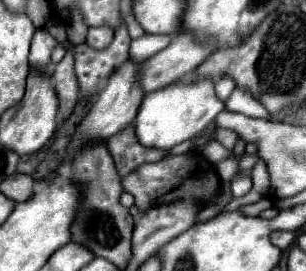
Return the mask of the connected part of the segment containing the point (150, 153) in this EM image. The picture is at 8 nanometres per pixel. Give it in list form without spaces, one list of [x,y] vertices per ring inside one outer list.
[[[127,126],[121,130],[121,134],[113,134],[113,138],[107,140],[107,148],[115,160],[115,168],[119,176],[129,174],[133,168],[145,162],[159,162],[161,158],[167,156],[167,150],[153,150],[153,148],[143,148],[137,142],[135,136],[135,126]]]

